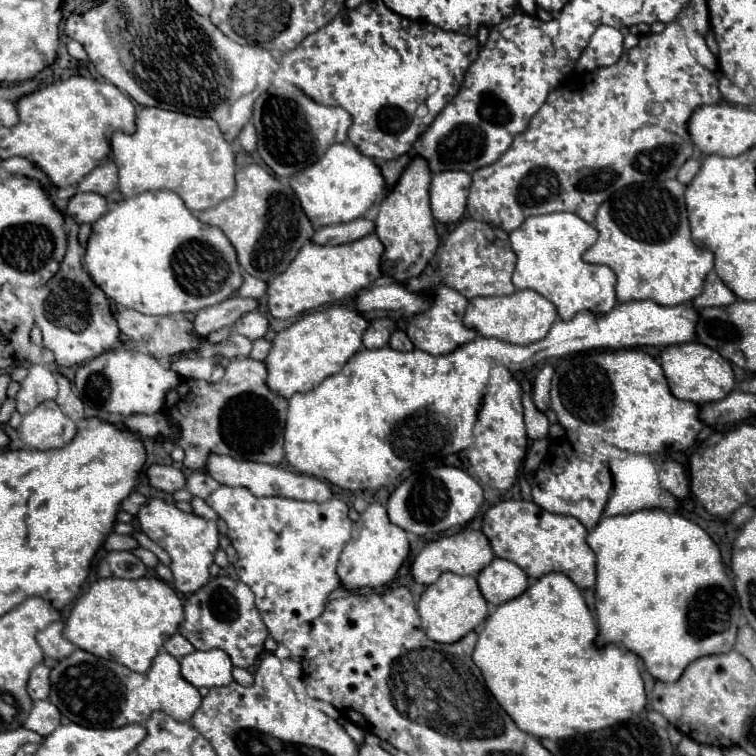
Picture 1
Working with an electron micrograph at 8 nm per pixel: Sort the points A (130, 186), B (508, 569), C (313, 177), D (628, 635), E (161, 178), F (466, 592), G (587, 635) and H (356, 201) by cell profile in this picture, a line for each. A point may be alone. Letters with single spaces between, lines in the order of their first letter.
A E
B
C H
D
F
G

